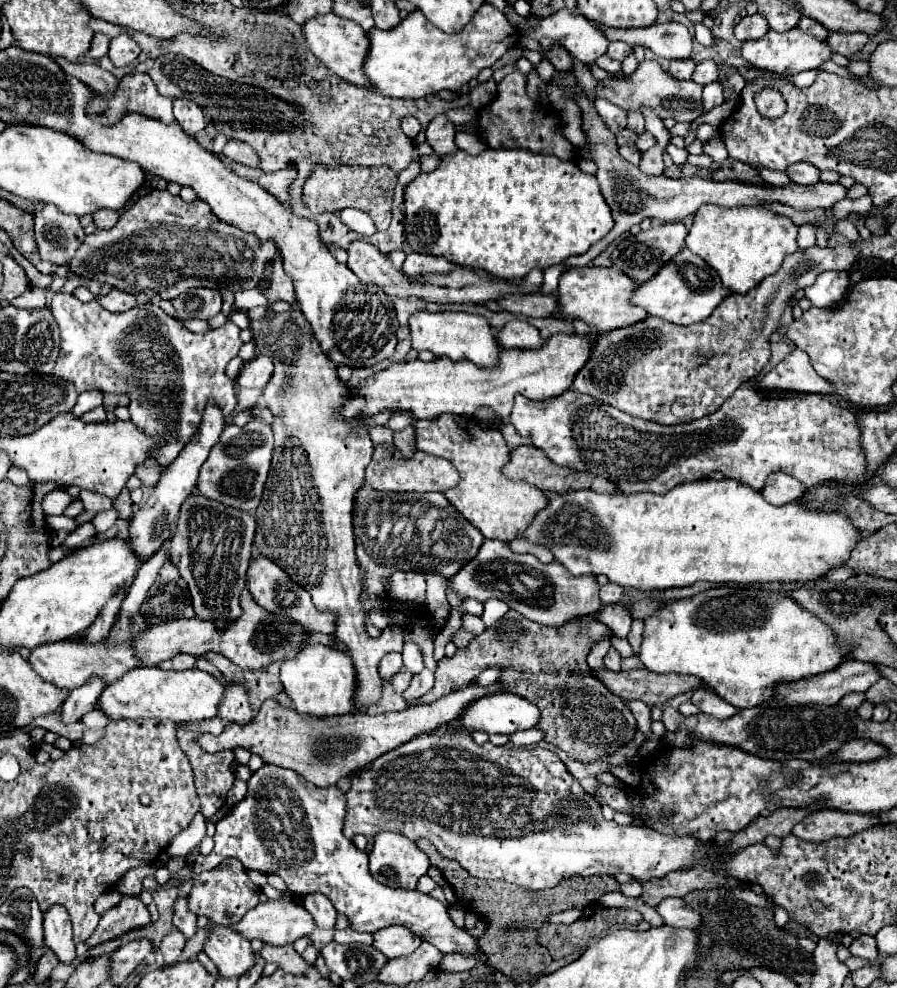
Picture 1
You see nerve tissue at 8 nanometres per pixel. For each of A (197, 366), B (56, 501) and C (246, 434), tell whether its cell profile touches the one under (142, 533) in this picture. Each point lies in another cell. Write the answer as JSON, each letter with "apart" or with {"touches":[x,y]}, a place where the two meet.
{"A":{"touches":[198,428]},"B":"apart","C":{"touches":[207,456]}}

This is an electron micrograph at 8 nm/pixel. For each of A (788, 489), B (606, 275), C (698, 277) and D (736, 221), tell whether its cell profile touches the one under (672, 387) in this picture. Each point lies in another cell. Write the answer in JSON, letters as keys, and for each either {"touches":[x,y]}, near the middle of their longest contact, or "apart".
{"A":"apart","B":{"touches":[623,326]},"C":{"touches":[693,322]},"D":{"touches":[764,278]}}

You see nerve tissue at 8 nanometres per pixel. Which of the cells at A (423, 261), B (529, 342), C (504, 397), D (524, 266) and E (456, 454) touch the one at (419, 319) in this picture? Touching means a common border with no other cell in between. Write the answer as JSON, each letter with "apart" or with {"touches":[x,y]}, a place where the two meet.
{"A":"apart","B":{"touches":[498,341]},"C":{"touches":[472,361]},"D":"apart","E":"apart"}

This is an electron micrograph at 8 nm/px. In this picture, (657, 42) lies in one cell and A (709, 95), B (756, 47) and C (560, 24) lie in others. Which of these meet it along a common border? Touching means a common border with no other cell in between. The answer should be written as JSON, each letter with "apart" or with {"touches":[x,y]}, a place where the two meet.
{"A":"apart","B":"apart","C":{"touches":[603,32]}}

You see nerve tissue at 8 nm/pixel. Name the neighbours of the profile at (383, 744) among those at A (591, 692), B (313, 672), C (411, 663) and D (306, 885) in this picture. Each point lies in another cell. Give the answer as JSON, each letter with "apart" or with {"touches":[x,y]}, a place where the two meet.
{"A":{"touches":[440,698]},"B":{"touches":[321,717]},"C":"apart","D":{"touches":[298,774]}}

